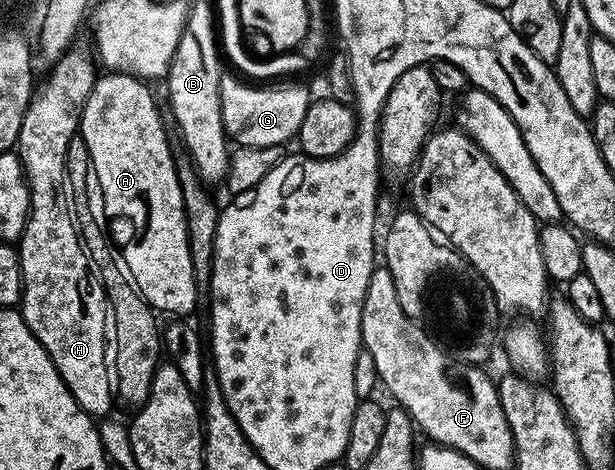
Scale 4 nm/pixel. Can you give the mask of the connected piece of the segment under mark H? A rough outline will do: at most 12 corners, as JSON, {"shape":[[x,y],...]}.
{"shape":[[79,44],[22,120],[18,309],[70,396],[113,413],[103,285],[66,185],[98,77]]}

